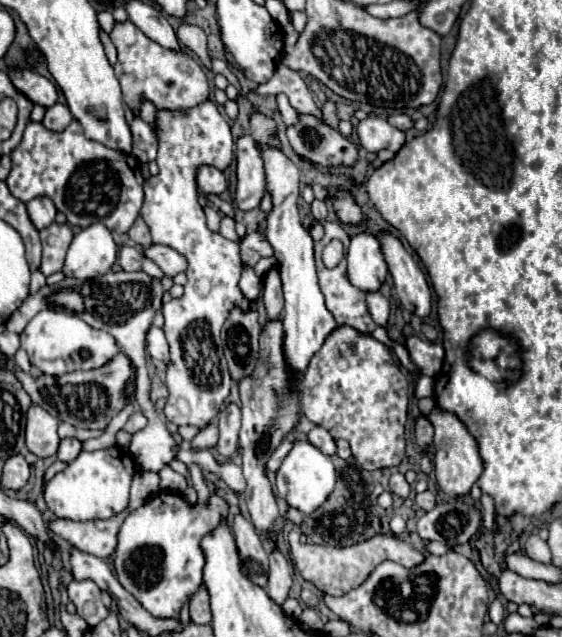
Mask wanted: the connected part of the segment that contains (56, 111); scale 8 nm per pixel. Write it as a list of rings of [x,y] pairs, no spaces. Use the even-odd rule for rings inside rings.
[[[54,103],[52,107],[46,109],[46,115],[42,119],[42,125],[48,131],[64,131],[70,121],[72,121],[70,109],[66,105],[62,105],[62,103]]]

